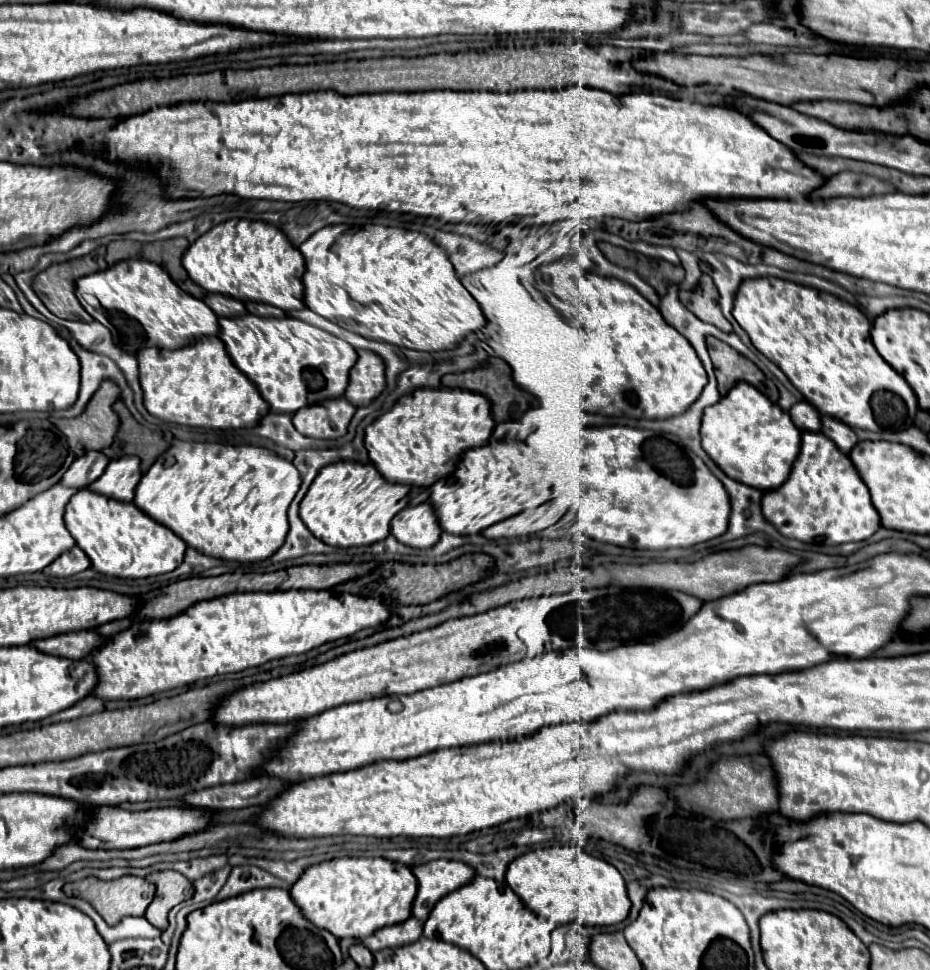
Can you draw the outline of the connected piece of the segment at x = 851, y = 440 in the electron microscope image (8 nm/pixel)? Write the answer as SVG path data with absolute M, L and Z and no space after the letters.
M822 417L822 433L832 439L844 453L850 453L852 447L858 443L854 429L834 417Z

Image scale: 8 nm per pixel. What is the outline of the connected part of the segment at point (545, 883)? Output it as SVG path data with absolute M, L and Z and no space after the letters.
M574 845L534 849L516 857L508 867L506 881L530 911L556 925L574 921L588 927L616 925L630 911L626 883L622 883L618 869Z

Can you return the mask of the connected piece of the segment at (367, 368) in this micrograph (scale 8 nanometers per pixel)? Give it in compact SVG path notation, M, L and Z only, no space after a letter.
M358 351L358 355L360 359L354 365L354 371L350 371L350 387L344 397L356 407L364 407L386 389L386 367L372 351Z

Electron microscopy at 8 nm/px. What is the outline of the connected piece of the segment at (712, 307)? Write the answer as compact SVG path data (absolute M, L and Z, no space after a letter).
M702 275L696 289L680 291L680 299L682 303L686 303L686 307L690 307L690 311L694 311L698 319L718 327L720 331L726 331L726 333L732 331L732 325L728 323L728 319L724 319L722 311L718 311L718 291L714 287L714 281L708 275Z

